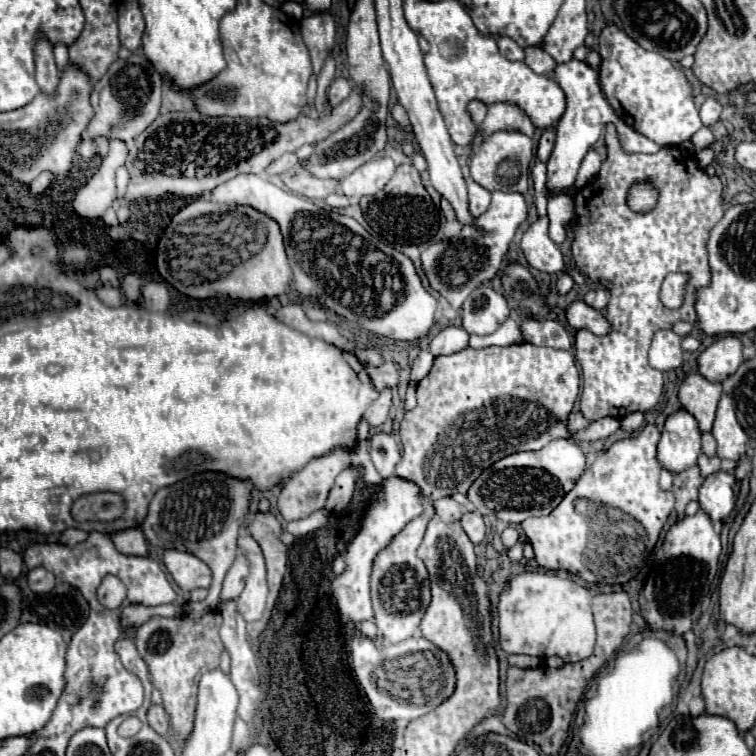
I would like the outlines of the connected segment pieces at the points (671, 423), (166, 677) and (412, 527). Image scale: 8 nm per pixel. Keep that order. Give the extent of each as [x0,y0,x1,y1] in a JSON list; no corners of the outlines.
[[657,409,701,473],[135,611,221,741],[371,505,435,643]]

